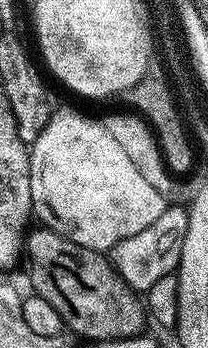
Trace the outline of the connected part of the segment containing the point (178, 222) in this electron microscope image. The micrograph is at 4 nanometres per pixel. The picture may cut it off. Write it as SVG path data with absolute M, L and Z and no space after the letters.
M169 205L146 229L141 233L133 233L133 237L125 237L116 247L112 247L109 258L120 277L136 293L146 293L153 289L156 281L161 277L172 274L181 261L181 253L185 245L185 233L189 229L188 208Z

